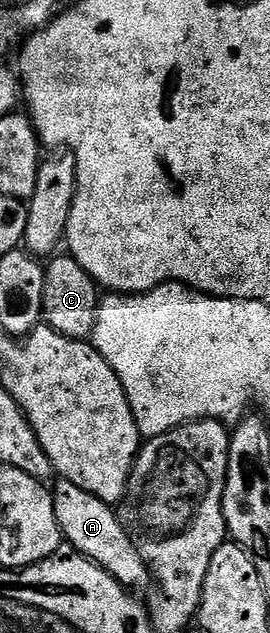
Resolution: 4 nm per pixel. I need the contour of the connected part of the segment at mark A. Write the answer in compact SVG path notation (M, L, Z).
M59 478L58 484L53 484L54 512L56 521L62 530L63 540L71 543L73 550L91 559L96 565L100 565L117 583L127 589L142 587L151 582L150 570L146 568L146 562L136 553L132 541L126 530L122 528L122 520L118 518L118 512L111 504L92 497L84 489L72 485L67 479Z

